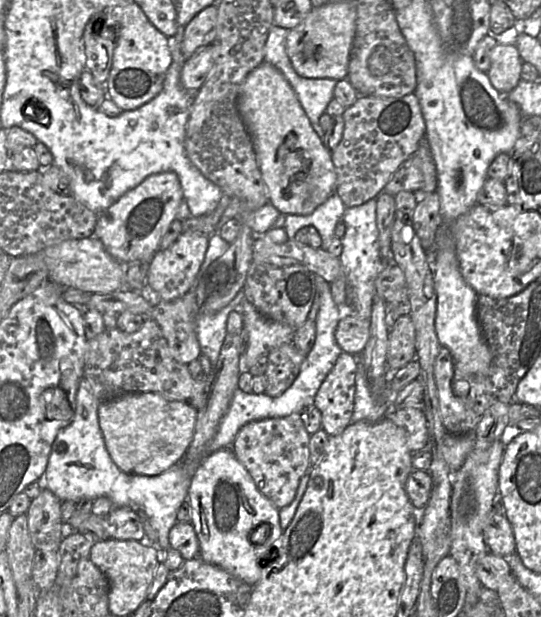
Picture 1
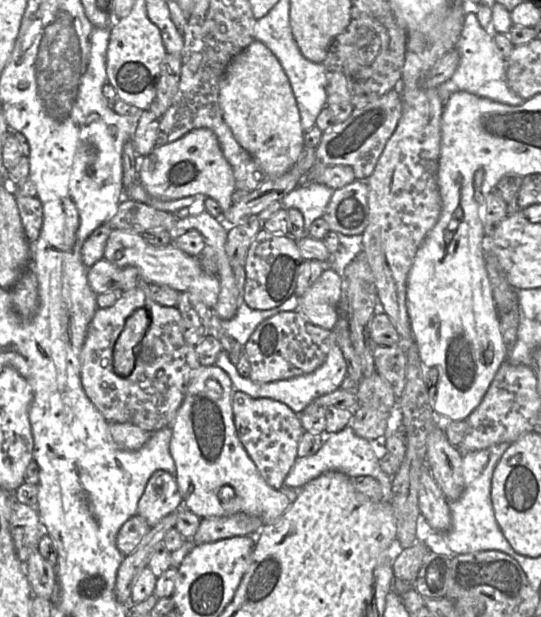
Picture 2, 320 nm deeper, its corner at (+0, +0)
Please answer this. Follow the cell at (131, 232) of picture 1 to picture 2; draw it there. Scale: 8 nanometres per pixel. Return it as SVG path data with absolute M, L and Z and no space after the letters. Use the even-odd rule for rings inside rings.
M207 128L194 129L174 142L155 146L149 154L138 159L138 181L150 196L163 201L195 195L212 198L219 204L222 215L231 207L232 195L236 190L232 167L224 157L216 135Z

